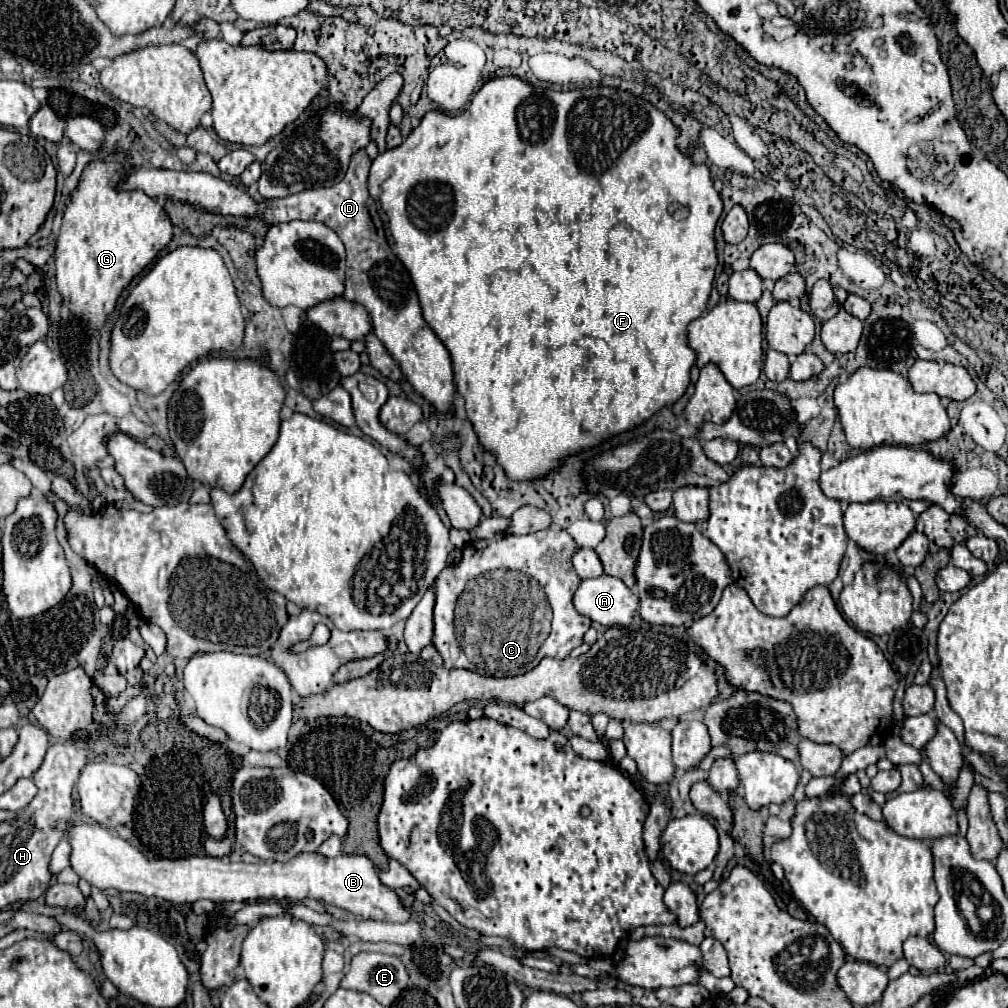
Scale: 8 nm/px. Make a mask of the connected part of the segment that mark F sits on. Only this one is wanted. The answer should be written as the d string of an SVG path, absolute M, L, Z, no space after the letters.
M503 76L503 78L493 78L489 80L469 102L467 110L461 114L445 114L445 112L427 112L425 118L421 120L421 124L403 140L401 146L387 150L383 154L379 154L373 164L371 164L371 172L369 172L369 192L373 198L377 198L381 202L383 212L389 218L389 246L391 250L397 254L397 258L403 262L403 266L407 268L417 296L419 296L419 304L423 310L423 318L425 322L433 328L433 332L439 336L439 340L445 344L445 348L451 354L453 360L453 370L455 370L455 386L457 392L463 396L465 400L465 410L467 410L467 418L473 424L473 430L477 432L477 438L481 442L481 446L485 450L489 450L495 458L497 464L505 470L509 480L539 480L545 478L547 474L551 474L553 470L557 470L567 456L585 452L601 442L605 442L607 438L621 434L621 432L629 432L631 428L647 422L655 412L659 412L663 406L671 406L675 404L687 390L689 386L689 372L693 368L695 362L695 354L693 350L687 346L687 324L695 318L699 318L705 308L707 308L707 300L711 294L711 286L713 286L713 274L715 274L715 266L717 266L717 252L715 252L715 238L713 238L713 230L715 224L723 212L723 202L719 192L713 188L713 180L709 174L707 166L695 166L691 162L689 156L685 156L683 152L679 152L675 140L679 136L679 130L673 126L673 122L659 112L651 102L637 98L629 92L621 92L615 88L605 88L603 86L603 96L601 96L601 86L595 88L583 88L583 90L569 90L569 92L553 92L549 88L535 88L523 80L519 80L517 76Z

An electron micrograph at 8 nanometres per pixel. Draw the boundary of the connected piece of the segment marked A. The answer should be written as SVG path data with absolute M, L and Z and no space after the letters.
M599 576L581 580L581 588L575 592L575 608L583 616L589 616L601 626L629 626L639 610L637 594L613 576Z

